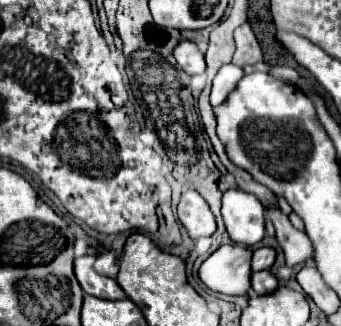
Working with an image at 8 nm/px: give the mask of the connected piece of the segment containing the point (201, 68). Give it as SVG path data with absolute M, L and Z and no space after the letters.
M181 40L175 50L173 50L173 56L179 64L181 70L185 70L187 74L203 74L205 72L205 58L203 58L203 52L197 48L195 42L189 42L189 40Z

